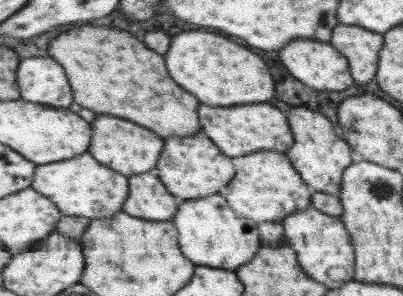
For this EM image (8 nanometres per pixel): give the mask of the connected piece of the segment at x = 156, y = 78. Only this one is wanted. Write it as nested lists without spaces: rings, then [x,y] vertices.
[[[96,23],[80,24],[67,30],[67,34],[62,32],[53,39],[49,56],[57,58],[67,68],[79,104],[97,114],[129,118],[154,129],[166,139],[191,136],[202,130],[197,114],[201,101],[171,78],[165,56],[147,48],[147,44],[131,32],[111,30]]]

